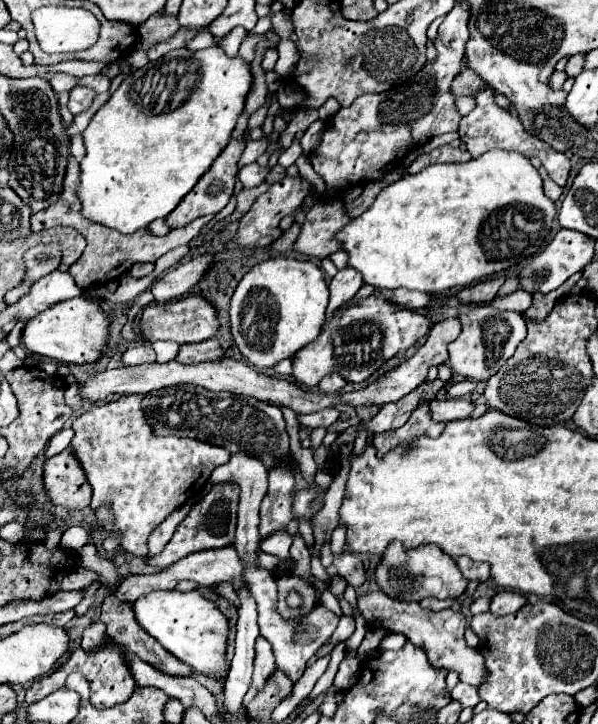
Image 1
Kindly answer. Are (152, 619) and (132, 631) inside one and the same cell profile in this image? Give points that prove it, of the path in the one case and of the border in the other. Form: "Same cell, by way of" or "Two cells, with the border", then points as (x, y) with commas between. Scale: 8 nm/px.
Two cells, with the border (133, 604), (135, 617), (141, 624), (141, 627), (149, 635), (157, 639), (171, 655), (174, 655), (174, 658), (186, 663)

